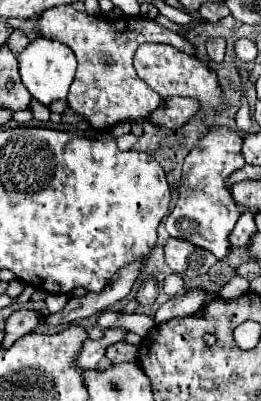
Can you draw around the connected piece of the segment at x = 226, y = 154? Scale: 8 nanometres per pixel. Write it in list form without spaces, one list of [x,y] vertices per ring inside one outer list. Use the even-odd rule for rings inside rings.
[[[213,128],[185,158],[183,164],[183,178],[179,186],[179,200],[173,212],[165,220],[165,228],[169,236],[187,240],[195,246],[201,246],[215,254],[219,260],[227,254],[229,244],[227,236],[233,230],[239,210],[237,204],[227,190],[229,176],[245,166],[245,158],[241,152],[243,136],[229,130],[229,128]]]

